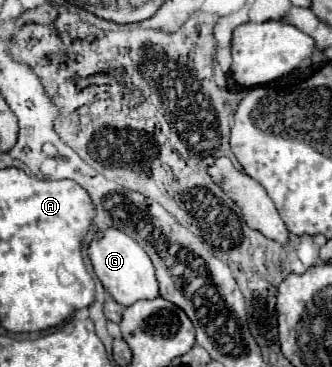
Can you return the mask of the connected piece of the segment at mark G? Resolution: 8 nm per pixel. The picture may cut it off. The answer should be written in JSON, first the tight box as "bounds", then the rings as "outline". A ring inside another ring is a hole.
{"bounds":[88,228,158,306],"outline":[[[112,228],[98,232],[88,246],[88,258],[94,266],[94,274],[118,304],[132,306],[138,300],[150,300],[158,296],[154,266],[142,246],[138,246],[138,242],[134,242],[128,234]]]}

